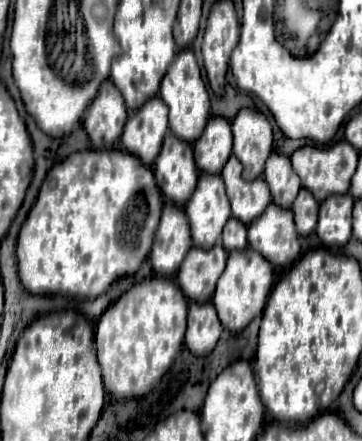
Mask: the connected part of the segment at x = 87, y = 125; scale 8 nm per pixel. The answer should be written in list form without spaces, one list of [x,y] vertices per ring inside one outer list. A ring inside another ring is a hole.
[[[110,79],[102,83],[98,95],[92,99],[84,115],[84,129],[96,149],[112,149],[122,135],[128,109],[122,99],[122,93],[114,87]]]

